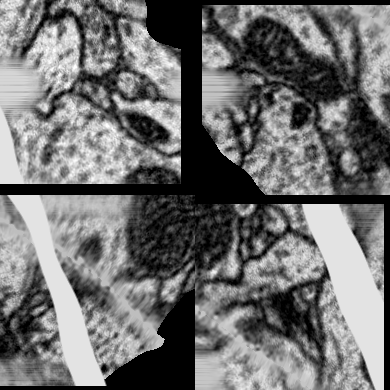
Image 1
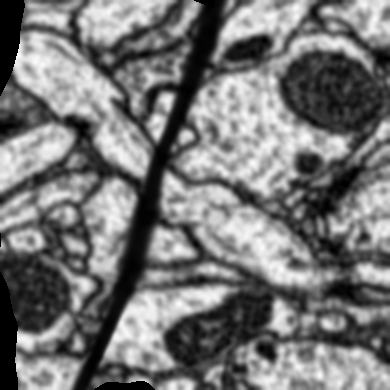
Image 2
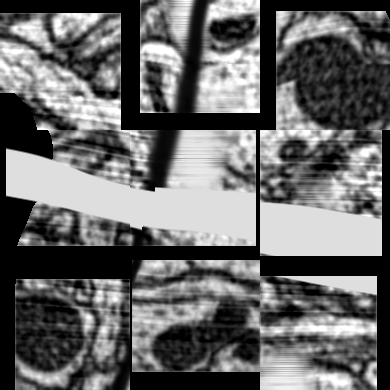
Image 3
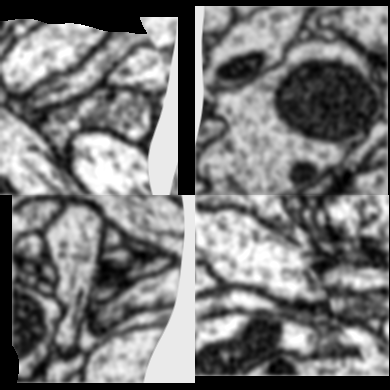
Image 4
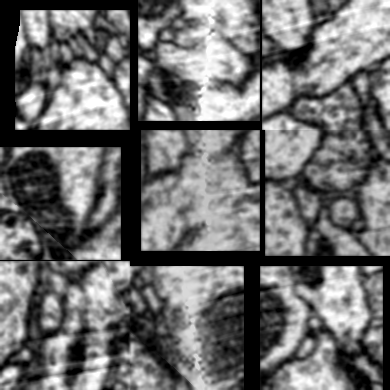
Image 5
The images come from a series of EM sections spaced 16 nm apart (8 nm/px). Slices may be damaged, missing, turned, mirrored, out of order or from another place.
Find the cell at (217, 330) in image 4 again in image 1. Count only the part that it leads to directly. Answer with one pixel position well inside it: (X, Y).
(279, 39)

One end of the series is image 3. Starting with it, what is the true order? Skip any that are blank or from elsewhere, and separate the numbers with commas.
3, 4, 1, 2, 5

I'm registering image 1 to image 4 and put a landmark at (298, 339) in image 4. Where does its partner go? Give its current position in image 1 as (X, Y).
(334, 115)

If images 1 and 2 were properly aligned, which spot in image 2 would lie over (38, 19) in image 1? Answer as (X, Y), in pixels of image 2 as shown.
(136, 129)

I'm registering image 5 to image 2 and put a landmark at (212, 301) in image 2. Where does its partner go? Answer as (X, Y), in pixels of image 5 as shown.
(69, 199)

